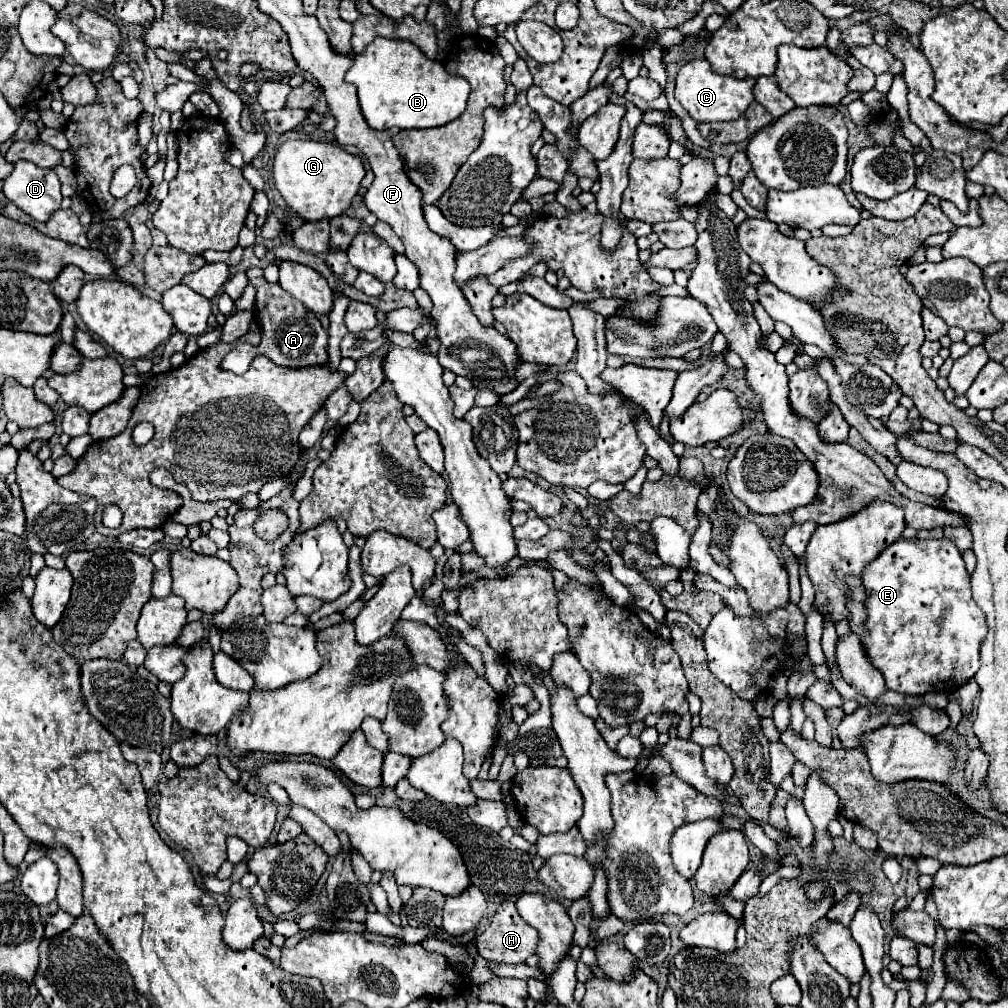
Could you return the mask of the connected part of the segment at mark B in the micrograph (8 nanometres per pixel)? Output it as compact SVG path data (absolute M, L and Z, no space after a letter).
M377 37L353 57L353 65L345 75L347 83L357 87L361 113L371 129L429 129L457 119L467 105L471 93L463 77L449 75L439 61L423 57L409 41L393 41Z

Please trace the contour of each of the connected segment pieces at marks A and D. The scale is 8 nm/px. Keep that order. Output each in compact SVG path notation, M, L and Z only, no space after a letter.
M251 267L247 269L247 277L249 277L249 283L257 289L255 319L263 333L261 343L257 347L253 345L233 347L233 355L227 355L223 359L223 367L233 373L245 373L255 355L265 355L275 365L289 367L289 369L325 365L327 363L327 331L323 329L317 315L311 313L301 301L295 301L289 293L283 293L279 283L267 283L263 277L263 269Z
M17 161L11 175L3 179L3 193L9 201L13 201L21 211L31 215L37 221L47 221L53 211L61 207L61 183L53 169L41 169L31 161Z

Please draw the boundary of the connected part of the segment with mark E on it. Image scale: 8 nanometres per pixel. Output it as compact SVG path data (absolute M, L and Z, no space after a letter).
M897 539L863 569L861 583L867 591L867 621L861 643L869 661L885 677L887 689L903 695L925 695L931 691L951 693L979 671L979 647L987 635L987 623L983 611L971 597L963 557L949 539Z

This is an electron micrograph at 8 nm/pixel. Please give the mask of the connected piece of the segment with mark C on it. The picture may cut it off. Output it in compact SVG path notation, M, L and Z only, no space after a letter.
M691 59L677 73L675 99L699 123L733 121L753 103L753 85L755 79L735 79L727 75L717 75L711 71L711 65L705 59Z

